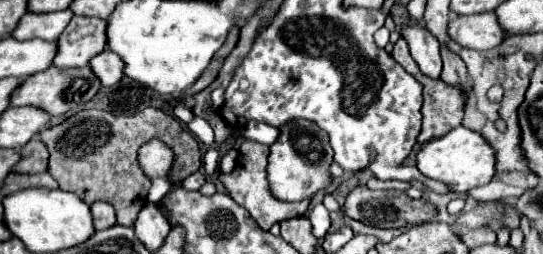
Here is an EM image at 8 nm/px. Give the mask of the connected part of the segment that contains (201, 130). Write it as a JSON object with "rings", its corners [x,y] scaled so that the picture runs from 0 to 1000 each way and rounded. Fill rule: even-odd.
{"rings":[[[357,465],[357,472],[346,488],[346,504],[350,504],[350,520],[354,520],[368,559],[376,559],[376,567],[383,567],[383,575],[394,567],[394,520],[390,520],[387,488],[383,488],[376,465]]]}

